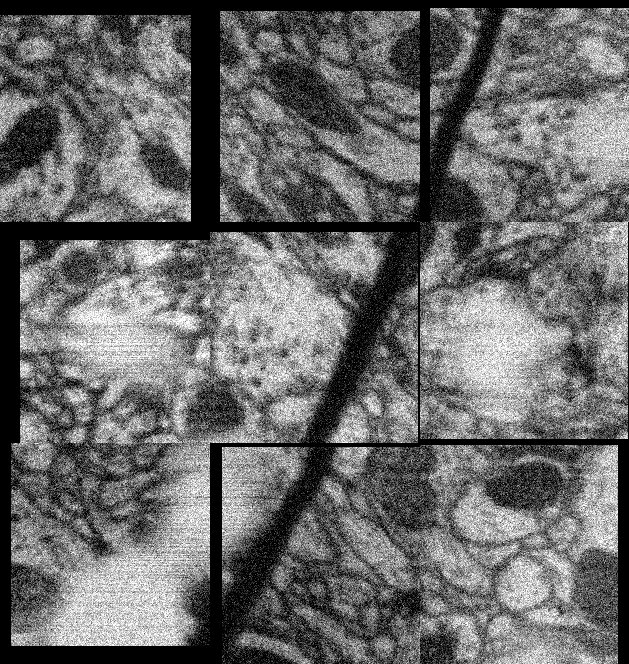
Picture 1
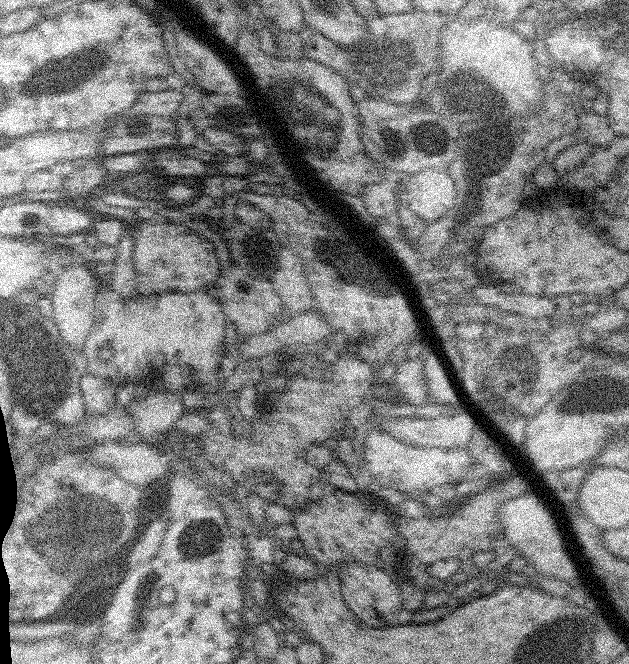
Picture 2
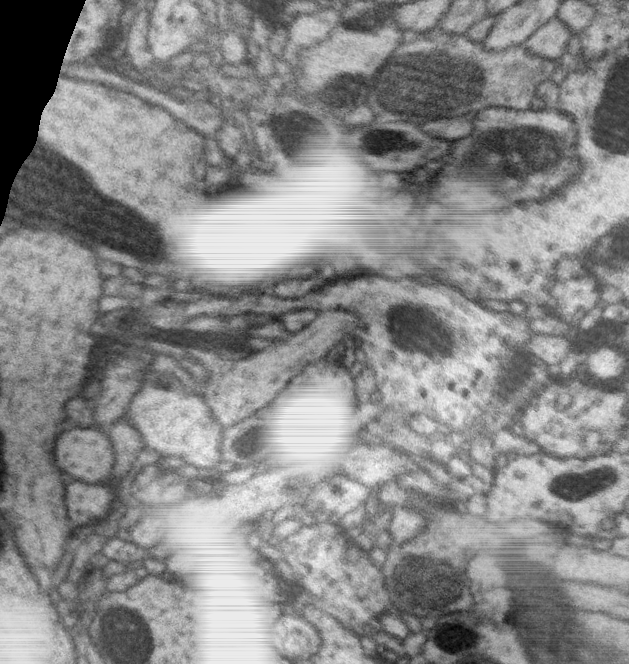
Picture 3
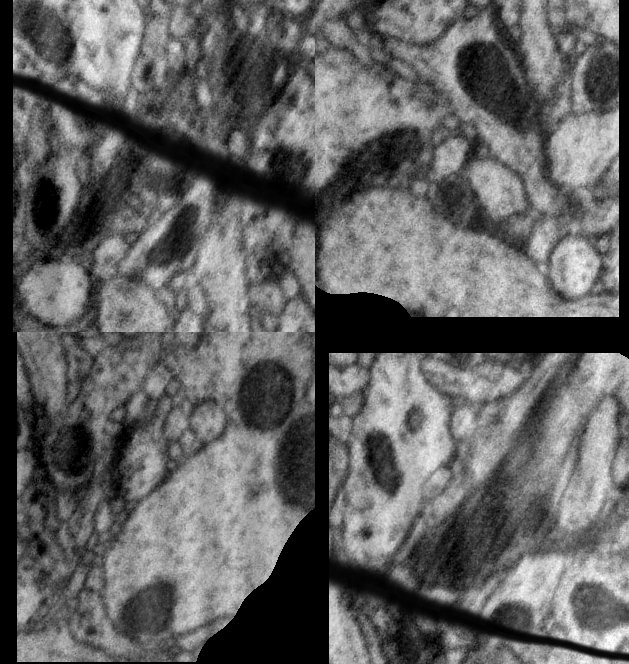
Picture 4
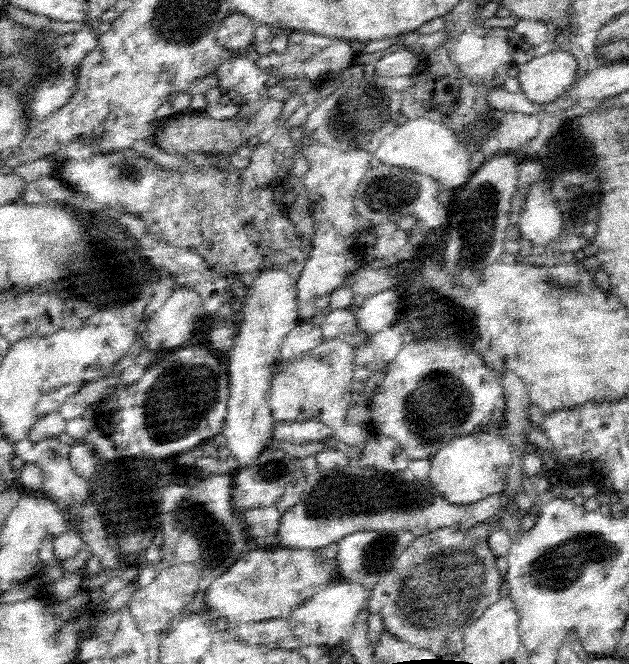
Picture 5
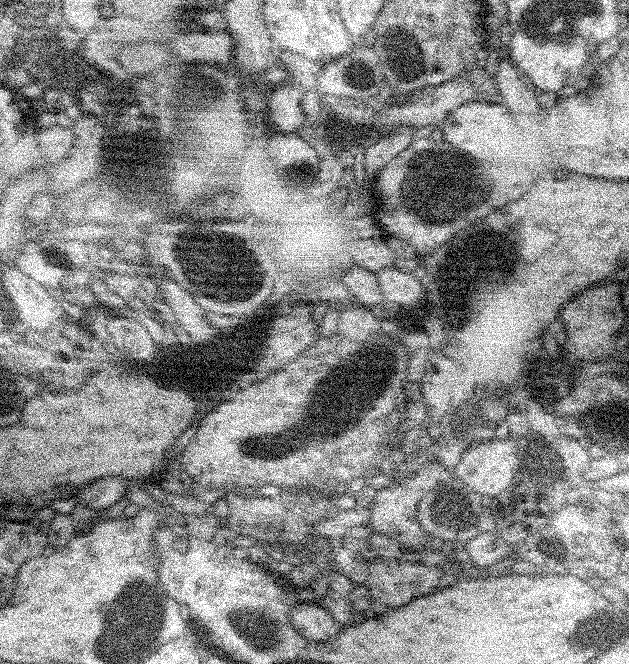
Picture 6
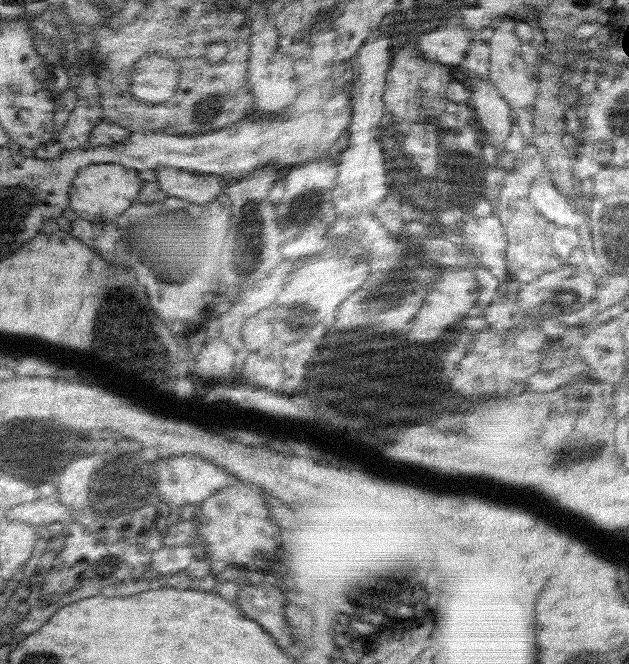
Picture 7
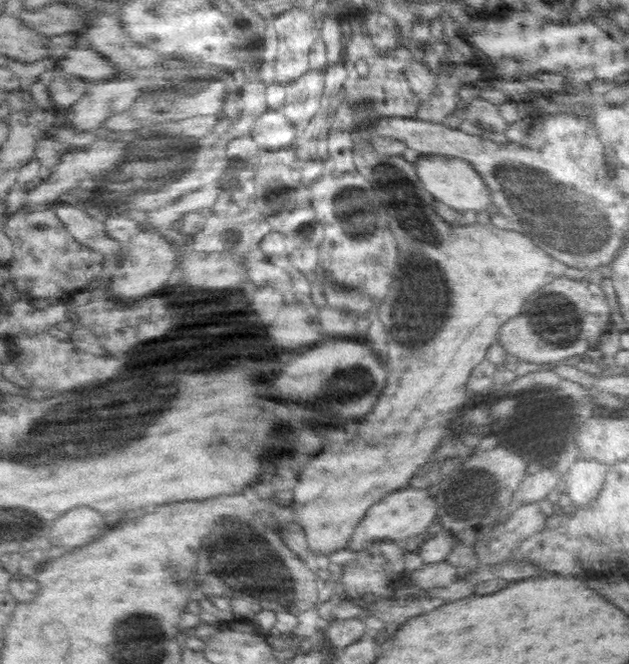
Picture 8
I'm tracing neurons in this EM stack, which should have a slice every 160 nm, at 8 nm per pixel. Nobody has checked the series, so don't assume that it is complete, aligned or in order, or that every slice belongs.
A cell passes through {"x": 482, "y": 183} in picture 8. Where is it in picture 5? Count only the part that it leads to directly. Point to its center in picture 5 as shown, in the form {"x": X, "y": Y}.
{"x": 474, "y": 467}

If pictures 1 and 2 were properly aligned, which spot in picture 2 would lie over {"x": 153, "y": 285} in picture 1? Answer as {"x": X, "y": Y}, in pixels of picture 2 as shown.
{"x": 198, "y": 153}

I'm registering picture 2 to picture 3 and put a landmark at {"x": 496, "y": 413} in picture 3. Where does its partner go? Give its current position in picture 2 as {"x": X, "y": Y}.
{"x": 265, "y": 284}

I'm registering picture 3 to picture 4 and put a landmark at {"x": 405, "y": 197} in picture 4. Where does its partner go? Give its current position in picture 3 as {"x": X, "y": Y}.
{"x": 106, "y": 279}

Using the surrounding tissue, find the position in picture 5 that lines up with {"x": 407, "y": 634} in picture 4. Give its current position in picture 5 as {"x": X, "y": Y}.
{"x": 232, "y": 210}

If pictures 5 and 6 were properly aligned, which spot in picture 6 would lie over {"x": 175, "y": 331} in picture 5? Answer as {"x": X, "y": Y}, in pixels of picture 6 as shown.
{"x": 221, "y": 332}

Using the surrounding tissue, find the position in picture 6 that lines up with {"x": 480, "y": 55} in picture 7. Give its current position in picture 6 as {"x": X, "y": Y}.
{"x": 110, "y": 42}

